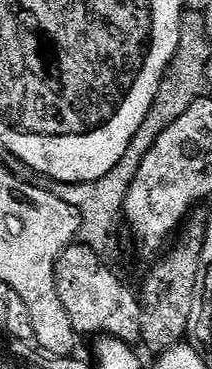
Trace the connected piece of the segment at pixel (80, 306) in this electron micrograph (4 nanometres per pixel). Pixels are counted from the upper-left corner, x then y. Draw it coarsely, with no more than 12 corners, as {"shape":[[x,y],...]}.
{"shape":[[84,242],[57,260],[78,334],[140,341],[140,302]]}

